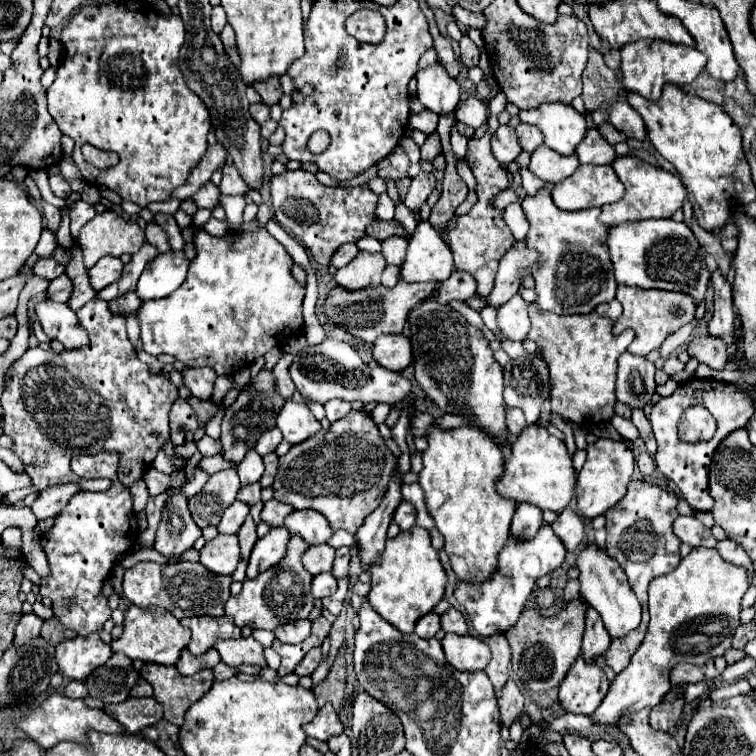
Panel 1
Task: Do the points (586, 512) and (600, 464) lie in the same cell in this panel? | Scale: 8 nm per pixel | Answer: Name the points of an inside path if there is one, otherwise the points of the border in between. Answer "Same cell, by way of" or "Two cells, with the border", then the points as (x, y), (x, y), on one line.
Same cell, by way of (594, 508), (598, 475)

